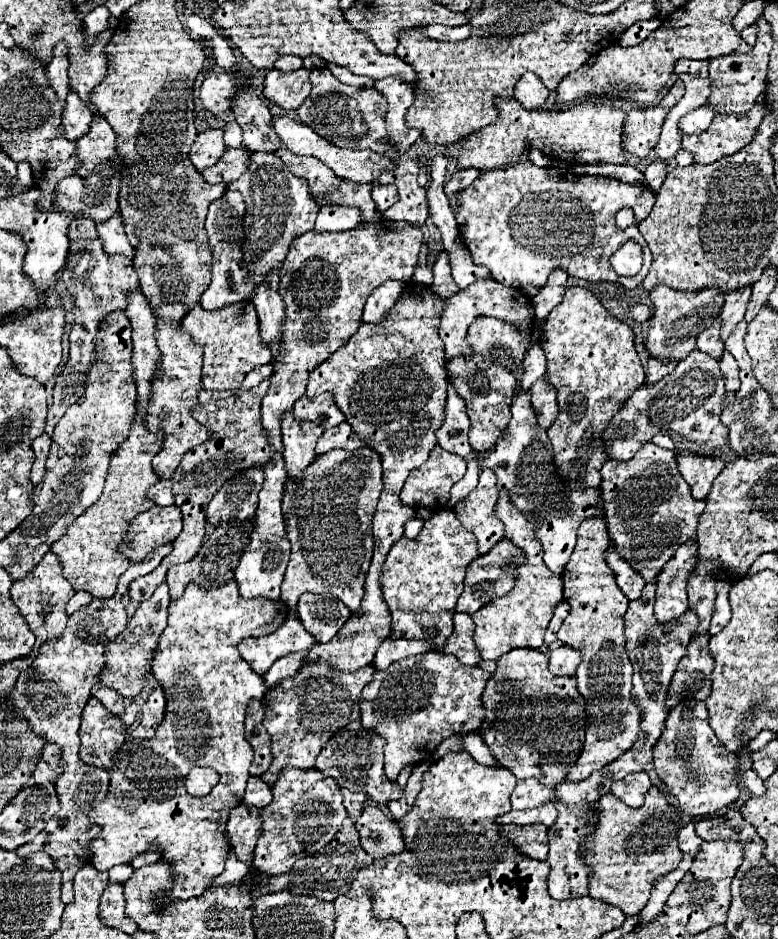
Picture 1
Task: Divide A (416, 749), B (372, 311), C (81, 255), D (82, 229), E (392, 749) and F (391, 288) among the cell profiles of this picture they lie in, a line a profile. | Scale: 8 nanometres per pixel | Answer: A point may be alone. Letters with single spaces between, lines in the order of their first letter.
A E
B F
C
D

